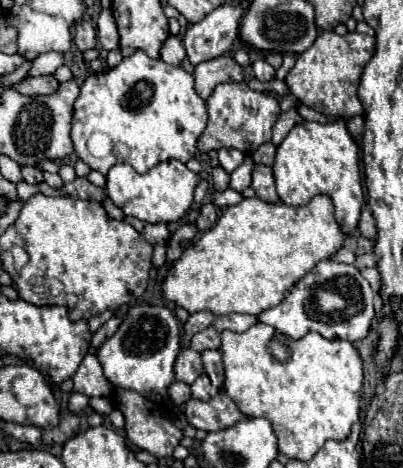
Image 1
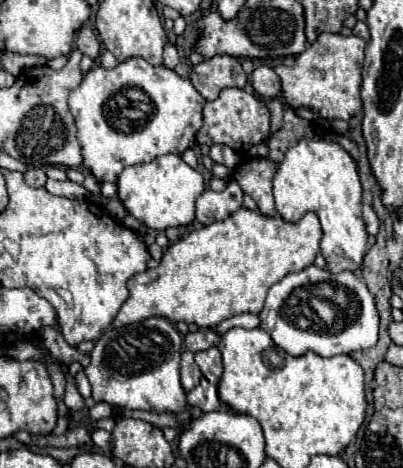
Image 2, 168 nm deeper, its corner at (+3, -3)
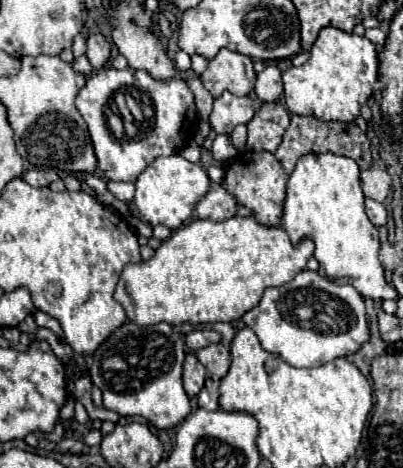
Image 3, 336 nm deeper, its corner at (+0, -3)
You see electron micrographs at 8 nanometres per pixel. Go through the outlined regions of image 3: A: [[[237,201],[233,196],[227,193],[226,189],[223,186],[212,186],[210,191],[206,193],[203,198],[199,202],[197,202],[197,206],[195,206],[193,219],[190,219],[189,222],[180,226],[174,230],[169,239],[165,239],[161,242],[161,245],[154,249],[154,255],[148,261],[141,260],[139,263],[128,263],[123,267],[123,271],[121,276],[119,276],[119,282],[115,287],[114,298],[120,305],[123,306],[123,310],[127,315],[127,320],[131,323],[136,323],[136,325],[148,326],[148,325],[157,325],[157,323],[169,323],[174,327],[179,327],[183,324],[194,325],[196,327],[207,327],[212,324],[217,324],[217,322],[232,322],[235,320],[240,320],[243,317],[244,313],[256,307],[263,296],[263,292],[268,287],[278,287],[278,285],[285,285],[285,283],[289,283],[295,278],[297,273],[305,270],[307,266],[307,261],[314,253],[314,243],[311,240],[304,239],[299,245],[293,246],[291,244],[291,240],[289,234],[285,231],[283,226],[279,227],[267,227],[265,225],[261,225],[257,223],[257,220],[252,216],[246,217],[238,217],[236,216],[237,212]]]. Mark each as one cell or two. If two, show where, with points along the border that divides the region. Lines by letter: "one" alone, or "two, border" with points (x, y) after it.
A: two, border (235, 216), (233, 215), (220, 221), (195, 218)

